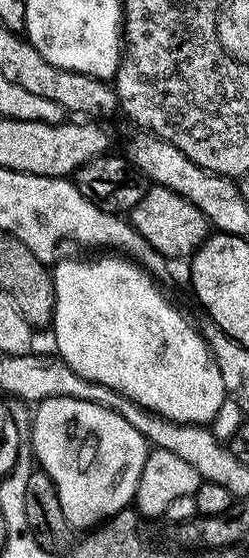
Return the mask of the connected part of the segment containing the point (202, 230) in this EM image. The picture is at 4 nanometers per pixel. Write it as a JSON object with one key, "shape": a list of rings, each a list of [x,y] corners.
{"shape":[[[151,185],[144,192],[144,200],[140,200],[140,204],[136,204],[136,208],[128,212],[128,221],[151,248],[167,260],[189,259],[206,243],[212,233],[210,222],[204,212],[196,208],[196,204],[184,200],[184,196],[163,186]]]}

